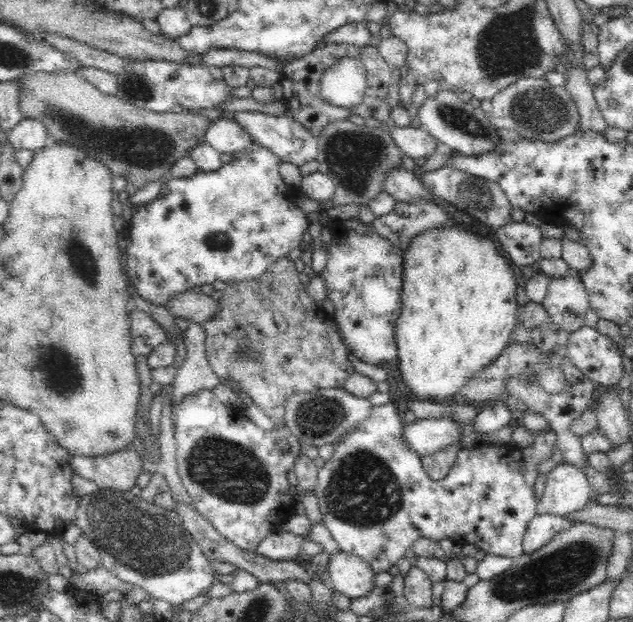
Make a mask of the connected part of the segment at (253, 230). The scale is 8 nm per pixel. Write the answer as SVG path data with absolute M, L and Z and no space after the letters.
M255 143L247 151L241 151L241 154L233 154L233 159L222 164L219 169L211 172L197 171L193 177L179 179L173 175L168 177L166 183L160 187L157 197L146 204L136 205L132 208L132 225L128 232L131 241L126 250L127 261L129 266L129 280L135 285L138 295L147 301L157 305L162 305L162 301L174 296L175 294L192 289L193 287L205 283L213 284L215 281L223 281L226 284L239 283L239 281L255 281L259 279L275 263L282 260L283 257L289 257L289 253L294 249L300 248L303 244L304 233L310 225L308 214L302 209L293 205L293 199L289 199L290 187L282 180L278 167L282 162L270 149L267 149Z

